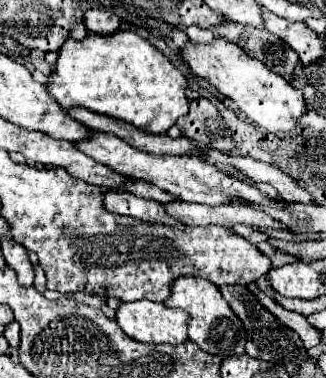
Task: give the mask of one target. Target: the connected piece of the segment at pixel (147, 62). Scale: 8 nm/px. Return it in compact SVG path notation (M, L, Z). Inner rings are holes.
M118 30L112 36L88 34L82 42L66 40L48 80L50 96L62 106L84 106L112 118L120 118L148 134L166 134L180 116L188 114L188 80L146 38Z

